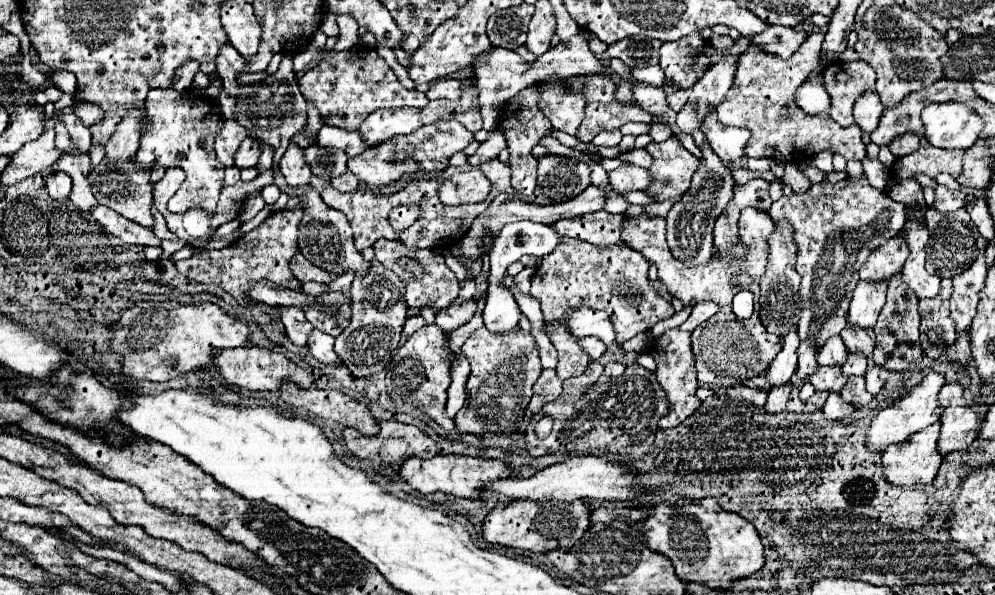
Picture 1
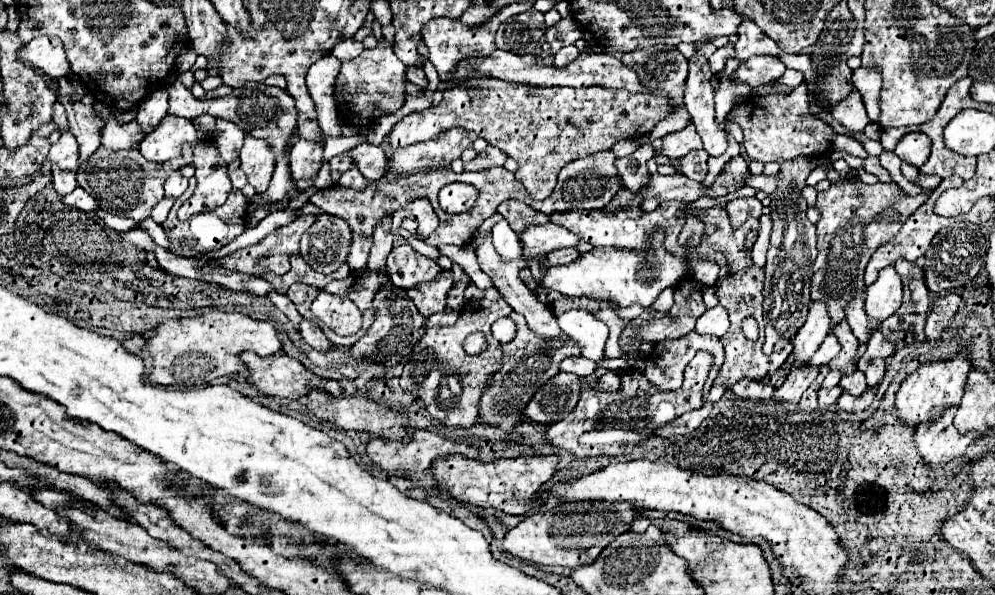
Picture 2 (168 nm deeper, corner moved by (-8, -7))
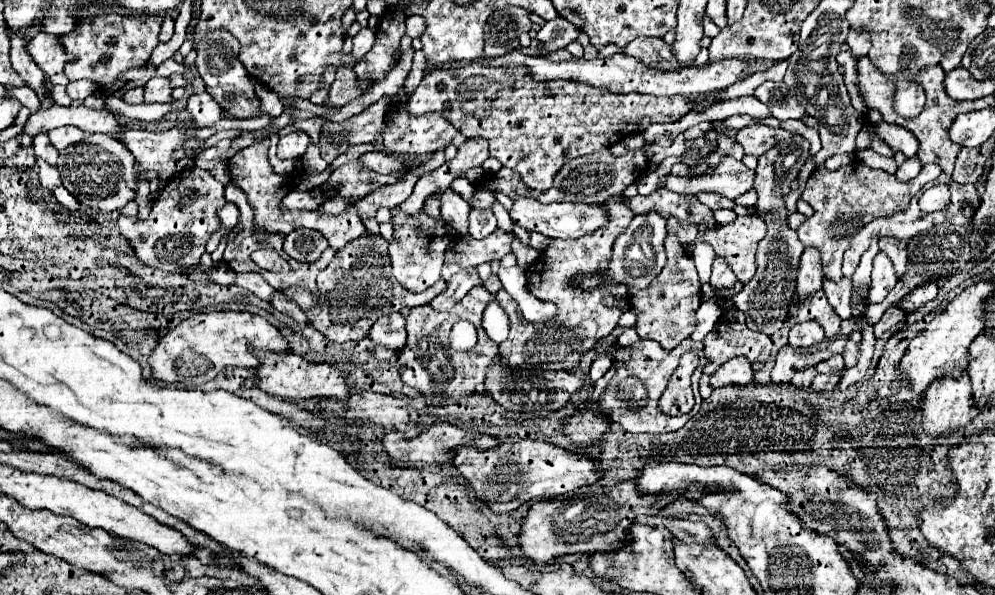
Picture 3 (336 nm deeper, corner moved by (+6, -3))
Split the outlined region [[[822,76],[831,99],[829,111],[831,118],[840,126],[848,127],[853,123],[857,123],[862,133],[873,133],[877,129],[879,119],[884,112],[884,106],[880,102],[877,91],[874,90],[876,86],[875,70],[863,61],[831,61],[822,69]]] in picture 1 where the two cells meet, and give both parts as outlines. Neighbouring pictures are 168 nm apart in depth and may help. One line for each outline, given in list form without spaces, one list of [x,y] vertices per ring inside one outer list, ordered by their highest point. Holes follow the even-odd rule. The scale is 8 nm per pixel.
[[[831,61],[822,69],[822,76],[831,99],[831,118],[840,126],[851,126],[858,96],[876,86],[875,70],[863,61]]]
[[[874,89],[866,90],[866,93],[858,96],[854,104],[853,117],[862,133],[871,134],[877,129],[879,119],[883,115],[884,106],[881,104],[879,95]]]

